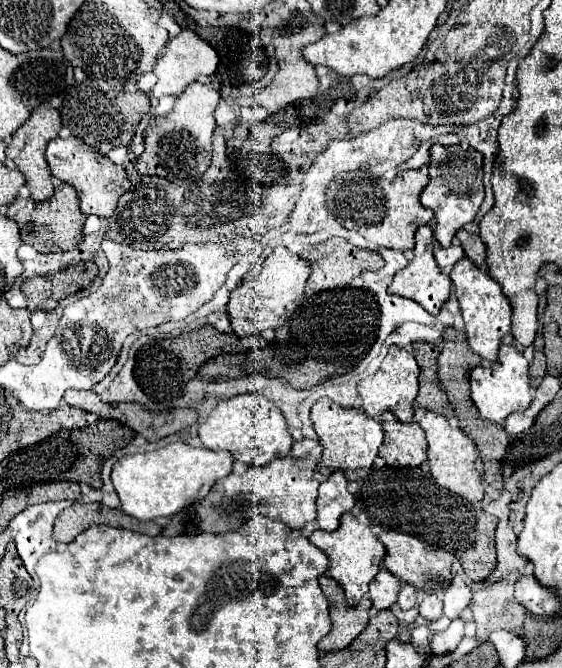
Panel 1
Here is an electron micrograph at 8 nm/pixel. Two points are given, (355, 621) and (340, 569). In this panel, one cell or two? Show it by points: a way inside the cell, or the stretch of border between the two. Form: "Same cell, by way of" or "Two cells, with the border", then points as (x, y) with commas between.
Two cells, with the border (328, 574), (329, 577), (336, 579), (337, 583), (341, 584), (349, 605), (358, 605), (362, 598), (367, 597)

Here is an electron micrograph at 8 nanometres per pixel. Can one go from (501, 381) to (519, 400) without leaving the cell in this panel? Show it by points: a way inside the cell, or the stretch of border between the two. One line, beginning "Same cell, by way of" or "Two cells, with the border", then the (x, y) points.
Same cell, by way of (507, 394)

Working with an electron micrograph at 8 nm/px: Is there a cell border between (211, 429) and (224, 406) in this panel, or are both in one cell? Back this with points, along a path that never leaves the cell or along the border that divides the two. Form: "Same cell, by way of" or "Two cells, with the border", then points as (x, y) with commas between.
Same cell, by way of (221, 419)

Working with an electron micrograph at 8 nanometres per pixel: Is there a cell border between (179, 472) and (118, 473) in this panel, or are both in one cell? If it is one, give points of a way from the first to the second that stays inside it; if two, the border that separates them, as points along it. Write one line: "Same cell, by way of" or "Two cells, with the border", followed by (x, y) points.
Same cell, by way of (149, 471)

